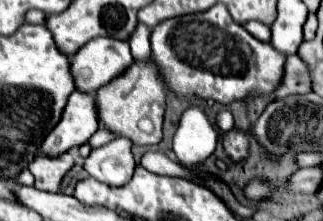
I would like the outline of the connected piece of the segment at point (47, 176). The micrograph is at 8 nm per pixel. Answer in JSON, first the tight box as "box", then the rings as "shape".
{"box":[29,152,73,192],"shape":[[[37,152],[37,156],[29,164],[29,170],[35,176],[35,188],[45,192],[59,192],[61,178],[71,166],[73,166],[73,156],[69,152],[61,156],[49,156]]]}

